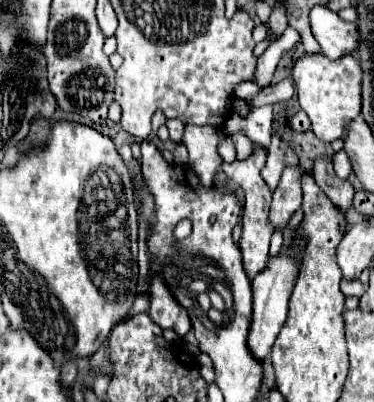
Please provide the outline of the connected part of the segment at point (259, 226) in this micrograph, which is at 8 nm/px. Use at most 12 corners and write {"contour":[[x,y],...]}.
{"contour":[[266,151],[222,171],[244,189],[244,271],[254,279],[266,267],[272,191],[260,171]]}

